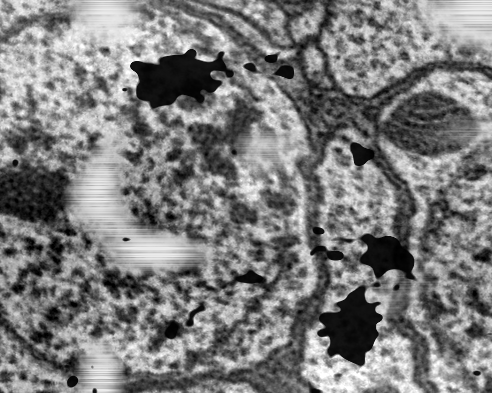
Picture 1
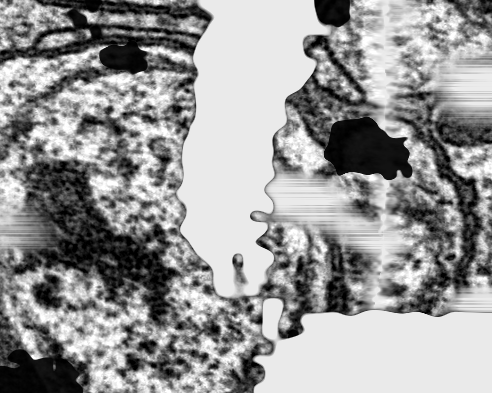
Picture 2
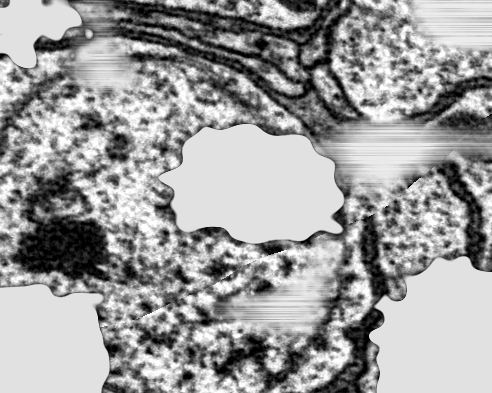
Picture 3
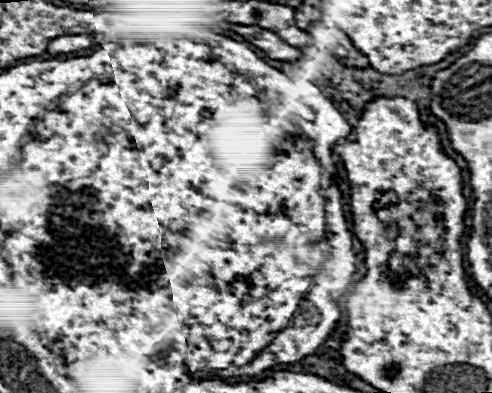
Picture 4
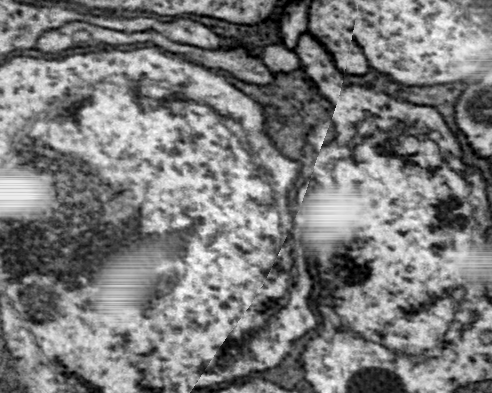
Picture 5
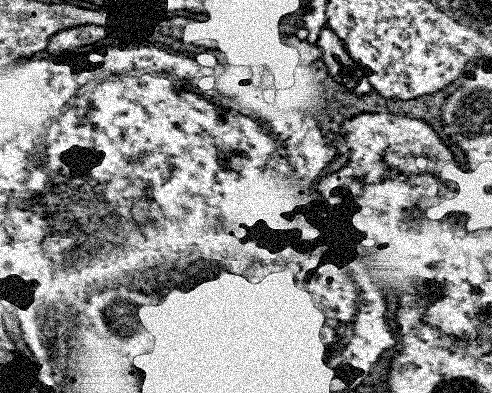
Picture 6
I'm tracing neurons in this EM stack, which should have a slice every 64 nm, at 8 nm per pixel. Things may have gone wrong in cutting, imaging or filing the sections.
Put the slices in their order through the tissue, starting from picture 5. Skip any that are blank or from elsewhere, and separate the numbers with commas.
5, 6, 2, 4, 3, 1

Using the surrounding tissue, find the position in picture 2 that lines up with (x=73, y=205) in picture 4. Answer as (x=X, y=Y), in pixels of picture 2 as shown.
(x=56, y=188)

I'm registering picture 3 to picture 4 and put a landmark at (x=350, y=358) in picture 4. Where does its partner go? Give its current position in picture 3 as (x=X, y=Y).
(x=358, y=390)

